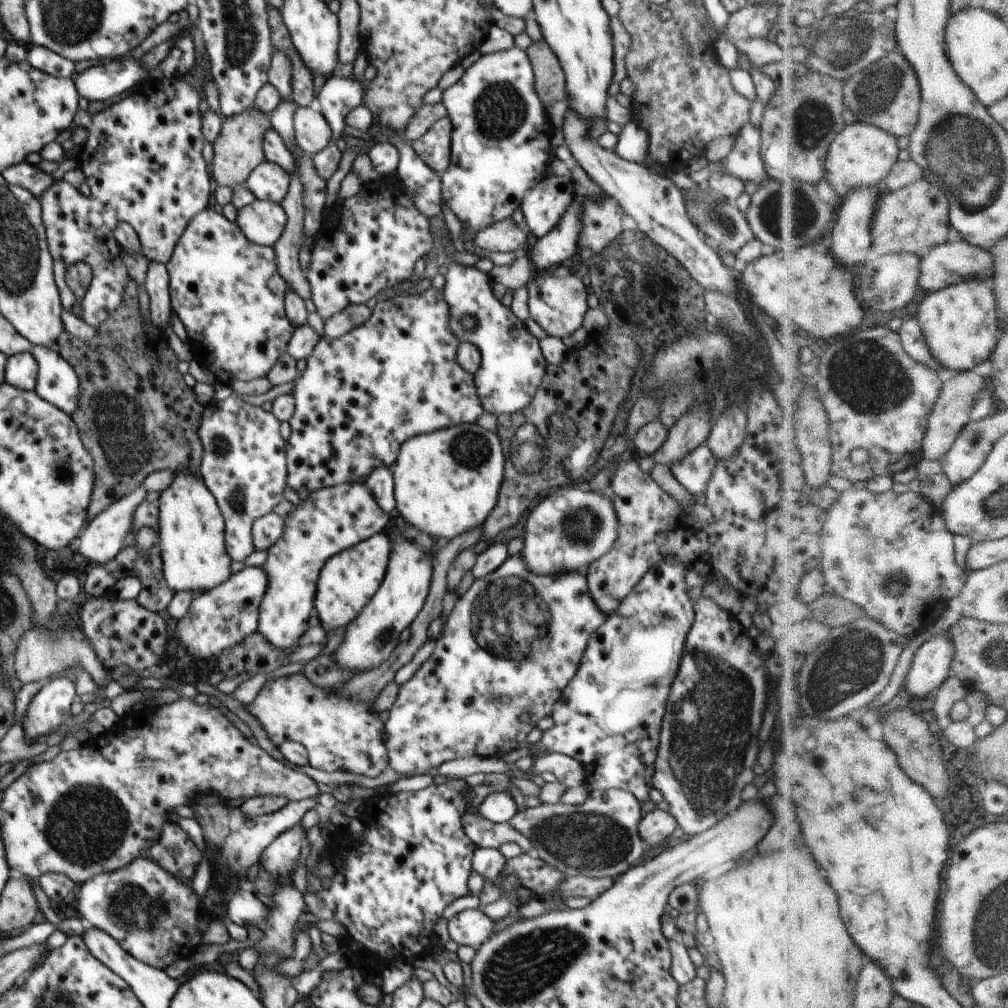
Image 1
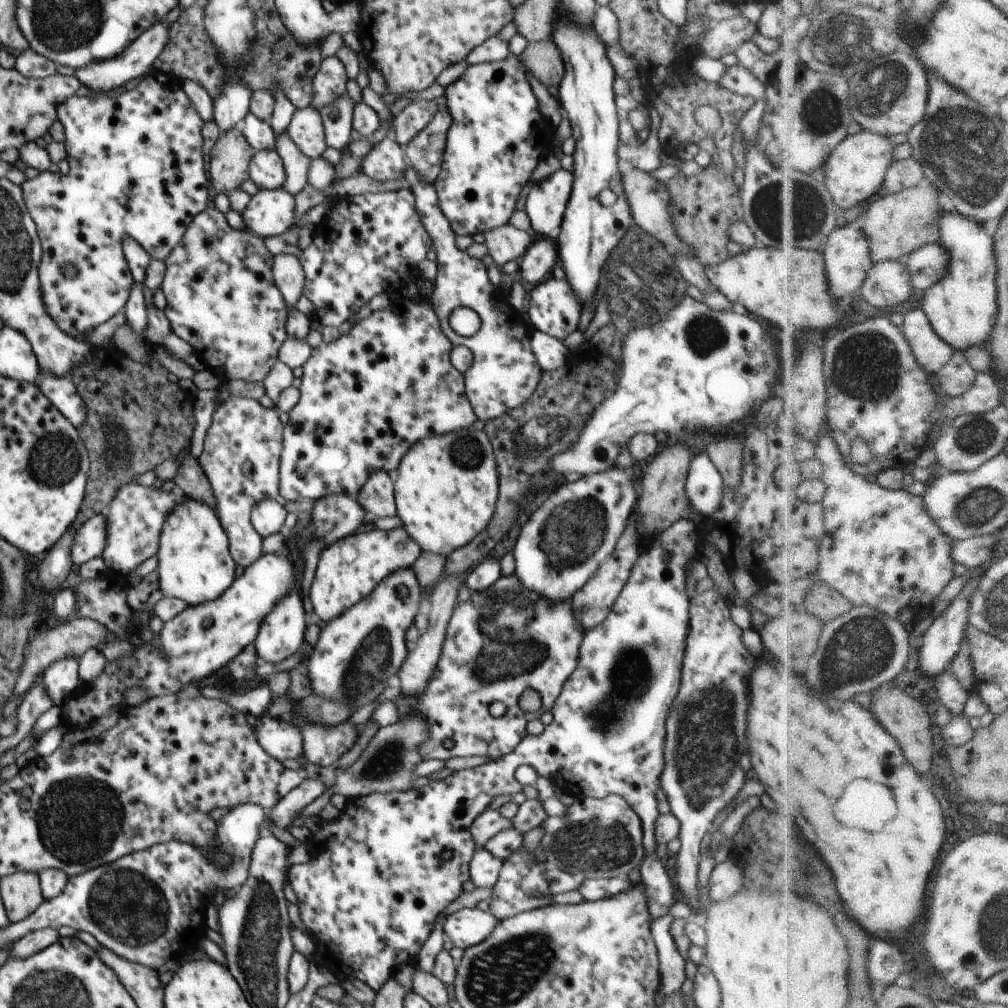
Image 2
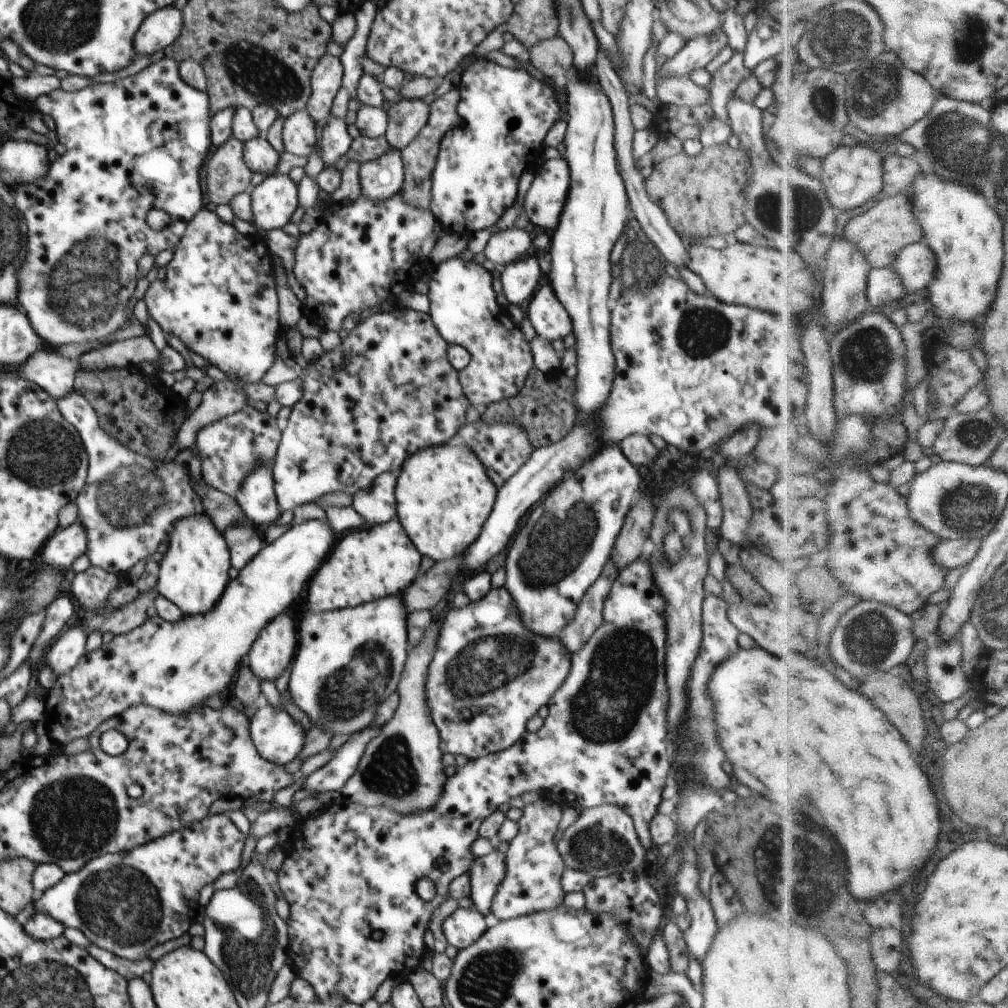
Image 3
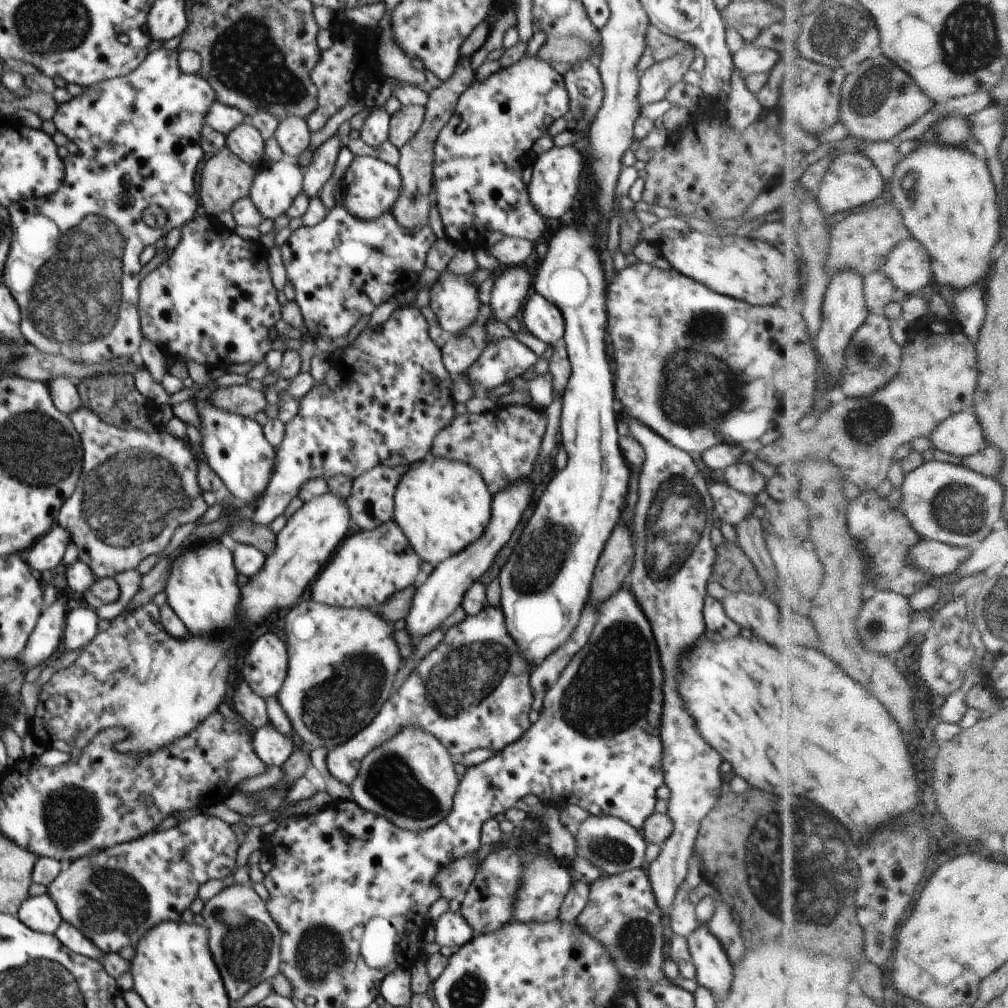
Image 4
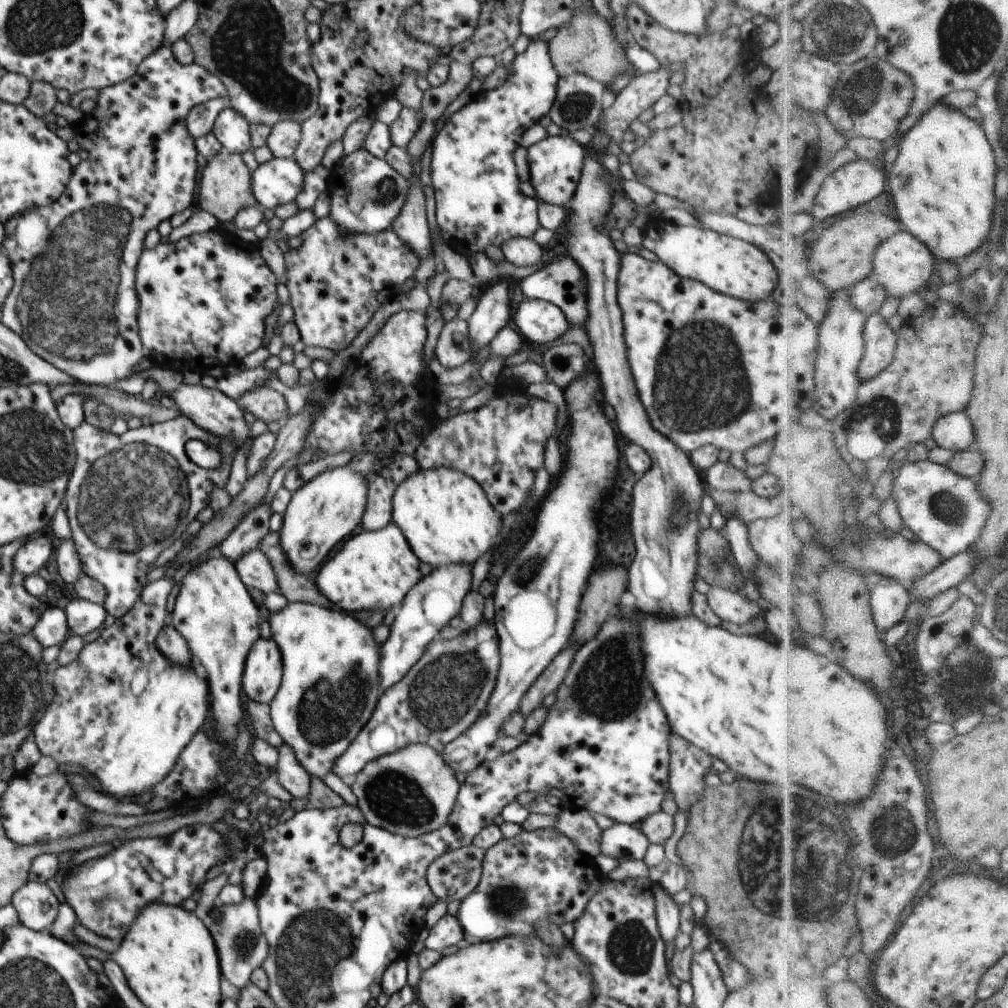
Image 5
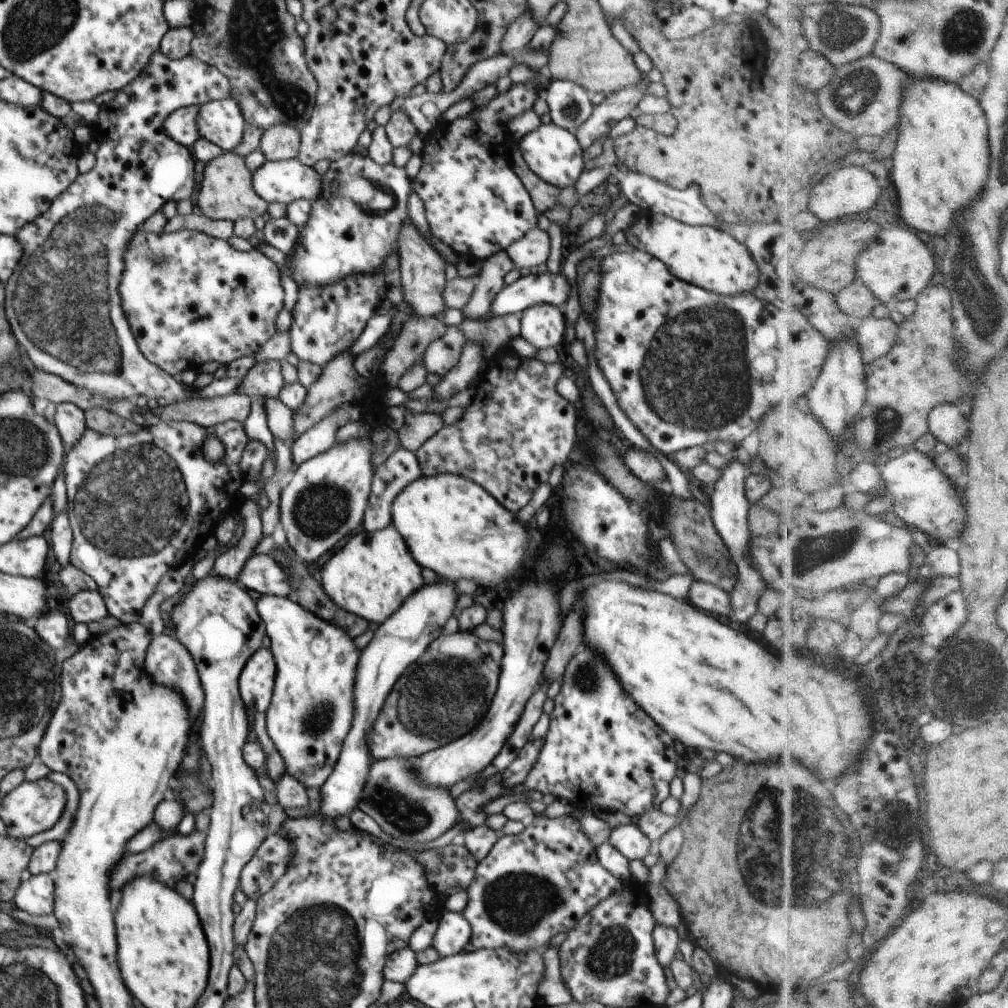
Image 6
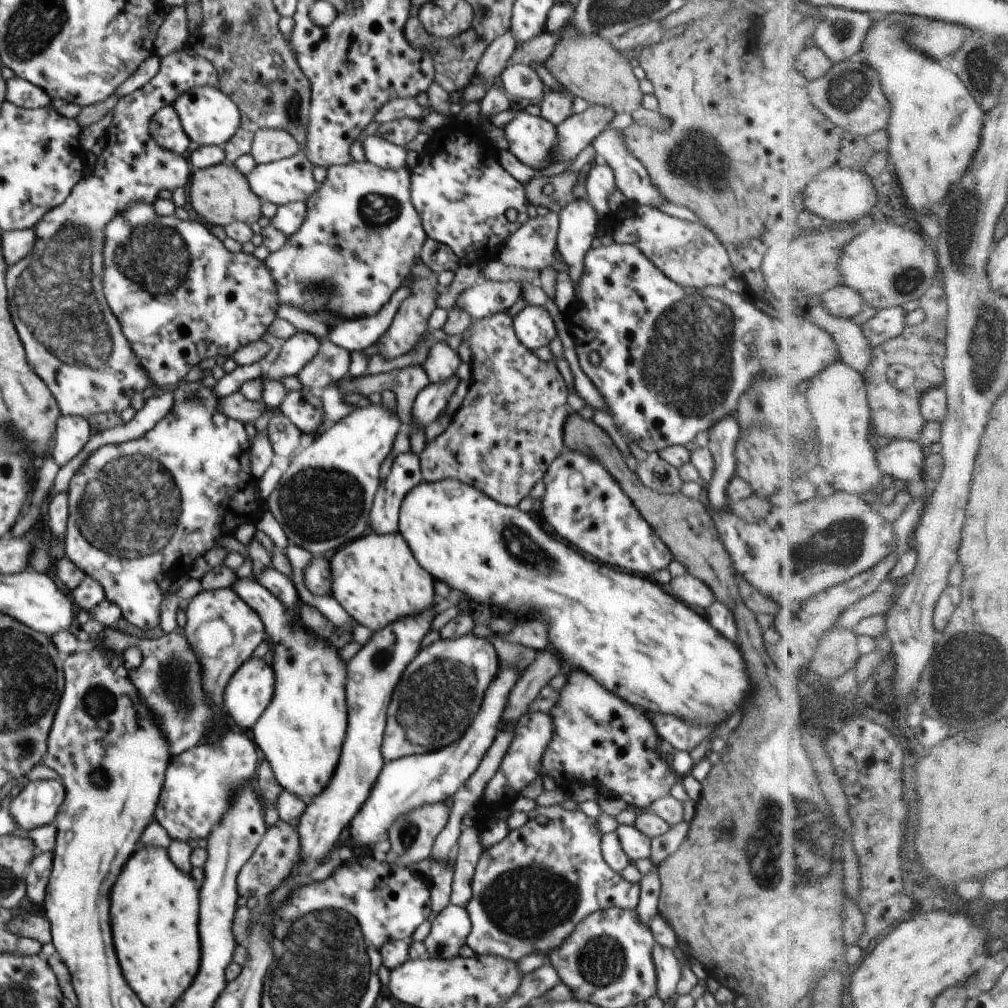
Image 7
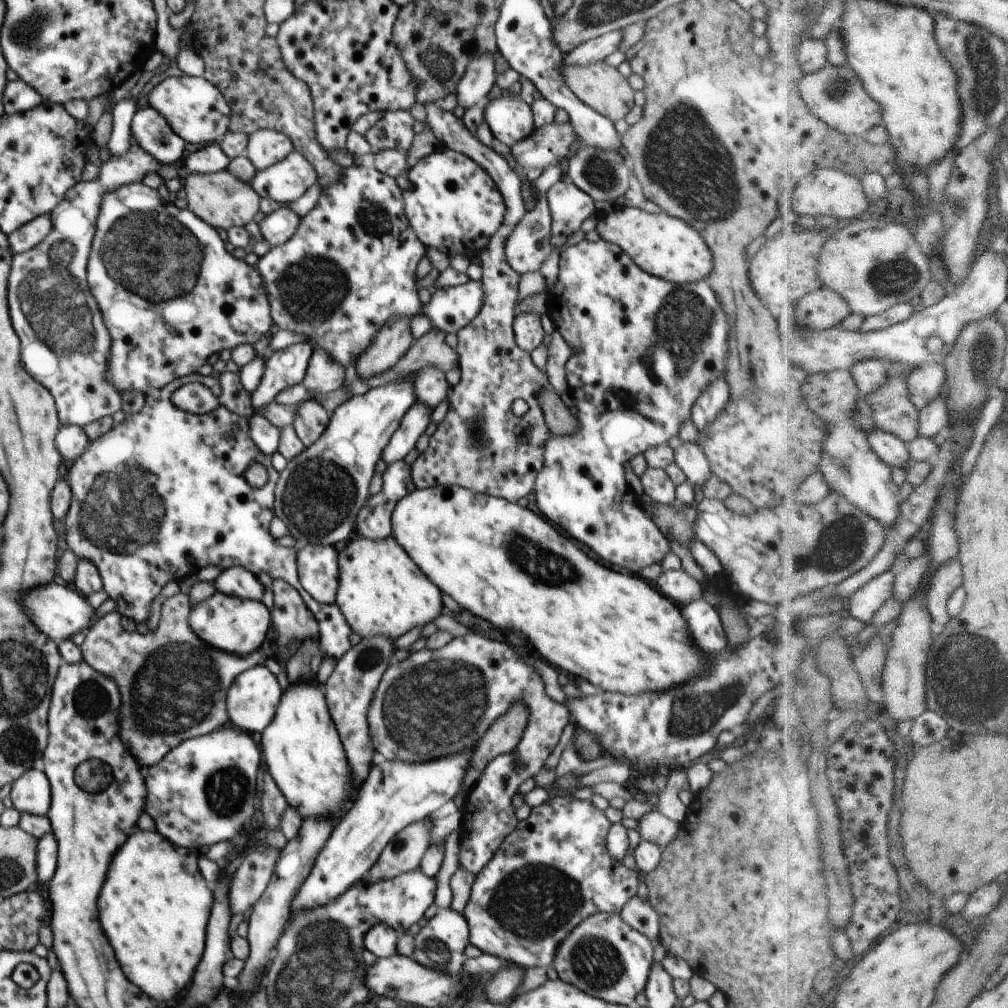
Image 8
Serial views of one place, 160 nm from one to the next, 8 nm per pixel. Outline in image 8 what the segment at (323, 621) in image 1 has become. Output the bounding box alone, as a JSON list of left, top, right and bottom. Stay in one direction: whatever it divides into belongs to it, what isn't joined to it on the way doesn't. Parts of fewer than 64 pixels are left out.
[336,536,441,640]

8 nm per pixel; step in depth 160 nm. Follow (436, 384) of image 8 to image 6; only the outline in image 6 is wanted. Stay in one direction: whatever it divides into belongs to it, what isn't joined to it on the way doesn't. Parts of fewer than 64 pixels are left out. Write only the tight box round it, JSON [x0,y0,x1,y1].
[423,325,465,377]

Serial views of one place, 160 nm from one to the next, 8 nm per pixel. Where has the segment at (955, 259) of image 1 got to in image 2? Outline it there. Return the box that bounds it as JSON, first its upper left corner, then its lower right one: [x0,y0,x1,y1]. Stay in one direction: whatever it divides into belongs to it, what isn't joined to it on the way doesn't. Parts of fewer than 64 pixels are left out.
[905,243,953,291]

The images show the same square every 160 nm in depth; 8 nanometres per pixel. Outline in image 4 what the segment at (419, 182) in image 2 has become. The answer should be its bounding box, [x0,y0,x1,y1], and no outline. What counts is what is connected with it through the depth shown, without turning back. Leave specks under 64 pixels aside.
[429,270,538,397]

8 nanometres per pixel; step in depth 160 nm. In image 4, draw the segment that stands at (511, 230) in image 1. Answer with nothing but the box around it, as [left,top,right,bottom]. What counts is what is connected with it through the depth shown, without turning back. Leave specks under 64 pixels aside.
[487,236,535,268]

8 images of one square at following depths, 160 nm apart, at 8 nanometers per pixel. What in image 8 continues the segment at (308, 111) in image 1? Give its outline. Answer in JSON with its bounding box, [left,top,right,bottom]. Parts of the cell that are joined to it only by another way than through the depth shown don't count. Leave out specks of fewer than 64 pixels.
[245,129,294,170]

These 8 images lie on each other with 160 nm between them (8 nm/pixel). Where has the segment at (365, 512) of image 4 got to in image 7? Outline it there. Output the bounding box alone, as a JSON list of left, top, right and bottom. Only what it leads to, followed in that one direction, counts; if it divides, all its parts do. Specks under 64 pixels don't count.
[369,451,426,535]

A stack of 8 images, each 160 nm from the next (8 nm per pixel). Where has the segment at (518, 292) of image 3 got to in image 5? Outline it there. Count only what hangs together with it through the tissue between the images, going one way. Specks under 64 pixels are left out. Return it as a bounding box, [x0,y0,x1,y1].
[469,279,512,352]

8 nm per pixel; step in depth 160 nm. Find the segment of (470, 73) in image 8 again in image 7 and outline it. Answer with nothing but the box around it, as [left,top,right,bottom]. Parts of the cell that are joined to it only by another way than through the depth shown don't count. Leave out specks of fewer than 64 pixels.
[475,31,517,85]

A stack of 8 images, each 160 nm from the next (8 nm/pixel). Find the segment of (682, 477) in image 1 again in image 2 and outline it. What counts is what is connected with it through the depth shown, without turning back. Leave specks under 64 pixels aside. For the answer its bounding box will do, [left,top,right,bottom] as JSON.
[685,448,724,516]

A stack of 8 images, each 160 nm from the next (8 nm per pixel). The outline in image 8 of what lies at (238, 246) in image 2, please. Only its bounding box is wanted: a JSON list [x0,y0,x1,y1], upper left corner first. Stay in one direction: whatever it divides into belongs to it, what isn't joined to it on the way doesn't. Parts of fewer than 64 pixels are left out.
[87,183,275,396]

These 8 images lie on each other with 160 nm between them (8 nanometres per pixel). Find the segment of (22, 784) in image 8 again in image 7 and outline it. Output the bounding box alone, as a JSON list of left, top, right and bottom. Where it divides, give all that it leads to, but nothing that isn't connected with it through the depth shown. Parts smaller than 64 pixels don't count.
[10,779,65,831]

